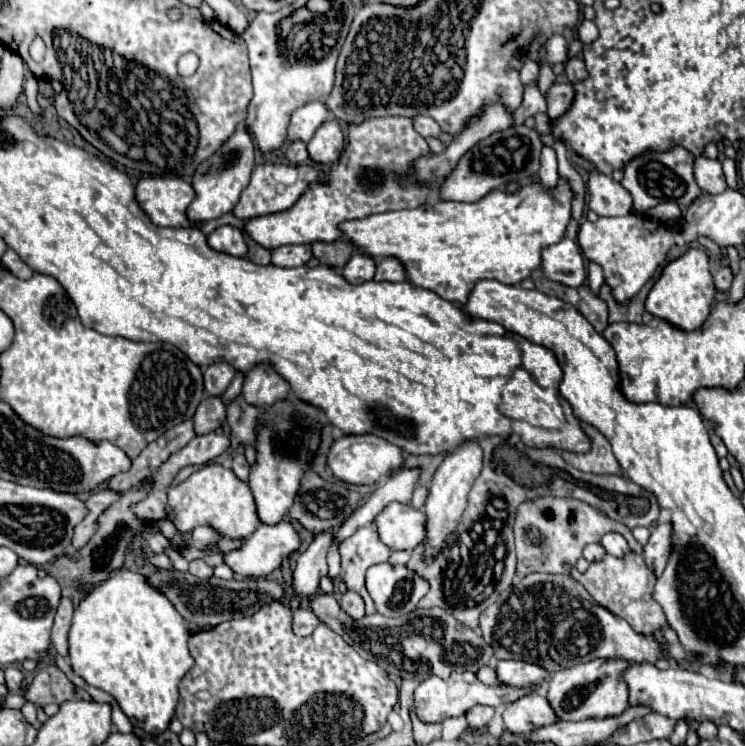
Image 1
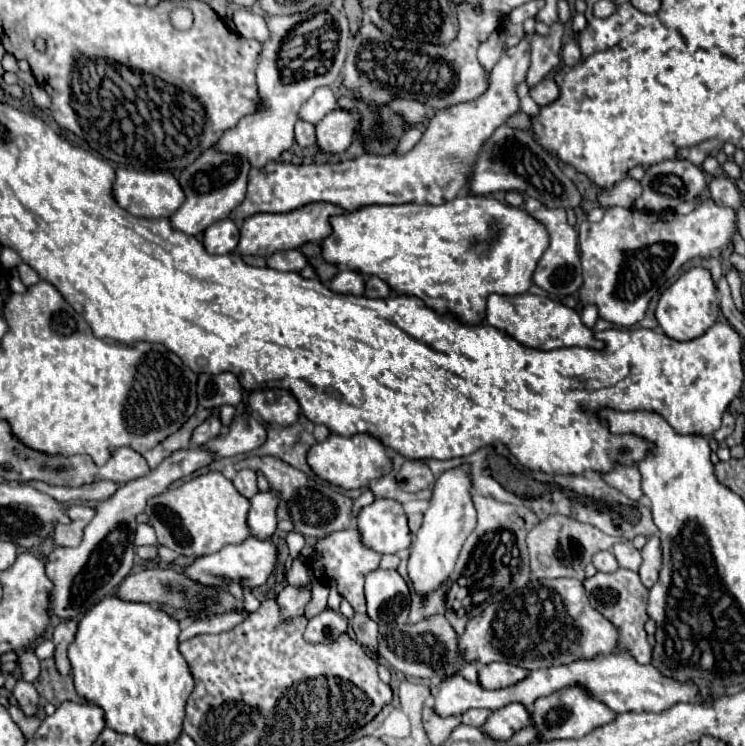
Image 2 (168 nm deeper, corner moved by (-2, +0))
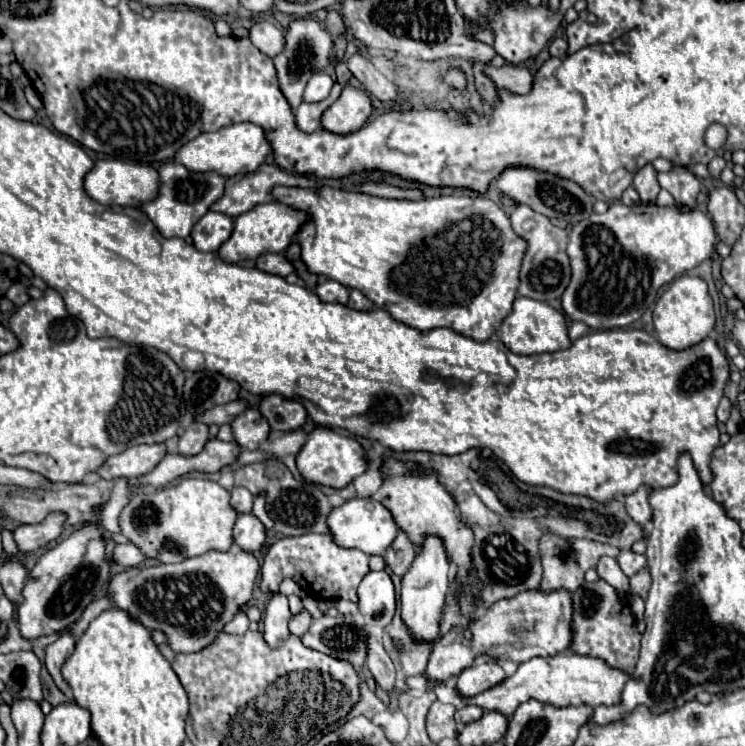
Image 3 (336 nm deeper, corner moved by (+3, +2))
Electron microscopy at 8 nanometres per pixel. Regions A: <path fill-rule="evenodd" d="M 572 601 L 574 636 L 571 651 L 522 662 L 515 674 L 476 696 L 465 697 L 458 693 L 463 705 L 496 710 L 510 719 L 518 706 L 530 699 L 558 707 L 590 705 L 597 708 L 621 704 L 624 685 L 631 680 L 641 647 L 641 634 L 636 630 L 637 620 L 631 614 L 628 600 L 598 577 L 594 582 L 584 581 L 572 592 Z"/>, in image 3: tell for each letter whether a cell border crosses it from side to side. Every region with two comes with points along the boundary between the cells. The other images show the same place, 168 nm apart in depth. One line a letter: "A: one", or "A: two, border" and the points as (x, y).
A: two, border (571, 651), (573, 650), (583, 655), (601, 657), (610, 664), (620, 667), (630, 675)

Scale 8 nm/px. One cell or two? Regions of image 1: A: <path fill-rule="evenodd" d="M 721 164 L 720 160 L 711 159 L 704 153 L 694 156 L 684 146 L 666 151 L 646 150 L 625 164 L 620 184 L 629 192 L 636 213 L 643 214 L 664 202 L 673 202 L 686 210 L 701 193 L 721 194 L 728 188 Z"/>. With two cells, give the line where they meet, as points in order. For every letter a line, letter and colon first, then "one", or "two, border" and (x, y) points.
A: two, border (695, 156), (692, 165), (693, 176), (702, 192)

